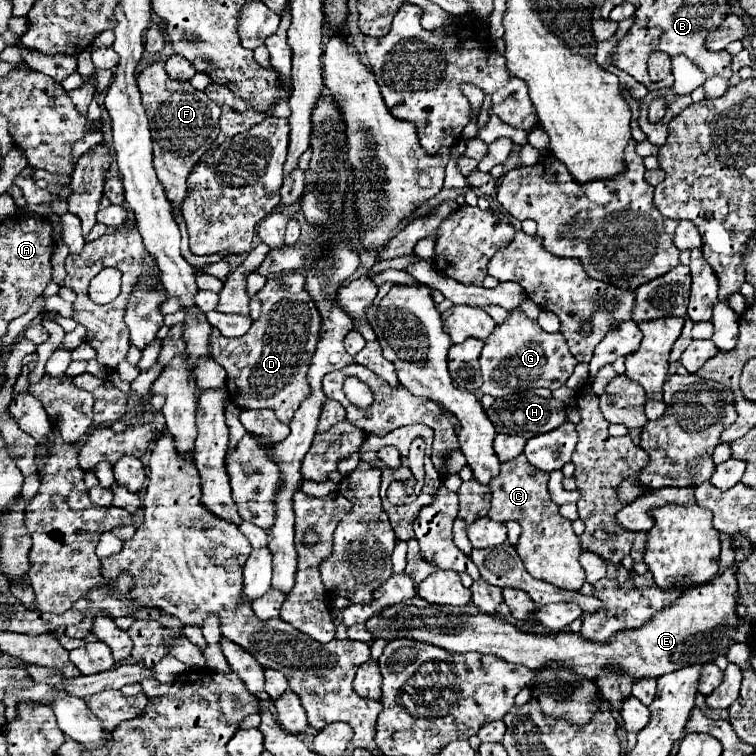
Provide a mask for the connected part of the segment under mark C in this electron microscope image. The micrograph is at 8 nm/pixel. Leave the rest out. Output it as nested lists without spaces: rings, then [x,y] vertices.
[[[518,455],[516,459],[502,463],[500,475],[490,483],[492,499],[490,518],[494,521],[514,519],[522,525],[522,535],[518,539],[518,555],[524,561],[526,571],[542,581],[548,581],[560,589],[580,591],[586,581],[584,569],[578,563],[580,543],[572,531],[572,521],[564,519],[558,513],[558,505],[552,503],[548,495],[548,473],[536,469],[528,463],[526,455]]]

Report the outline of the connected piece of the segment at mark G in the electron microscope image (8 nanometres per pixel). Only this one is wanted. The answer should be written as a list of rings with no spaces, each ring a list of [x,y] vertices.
[[[514,309],[512,317],[508,317],[502,325],[496,325],[492,335],[486,339],[480,355],[480,367],[484,377],[480,391],[492,397],[504,397],[538,387],[562,387],[576,367],[576,359],[572,359],[566,339],[560,333],[542,331],[540,325],[528,319],[522,309]]]

